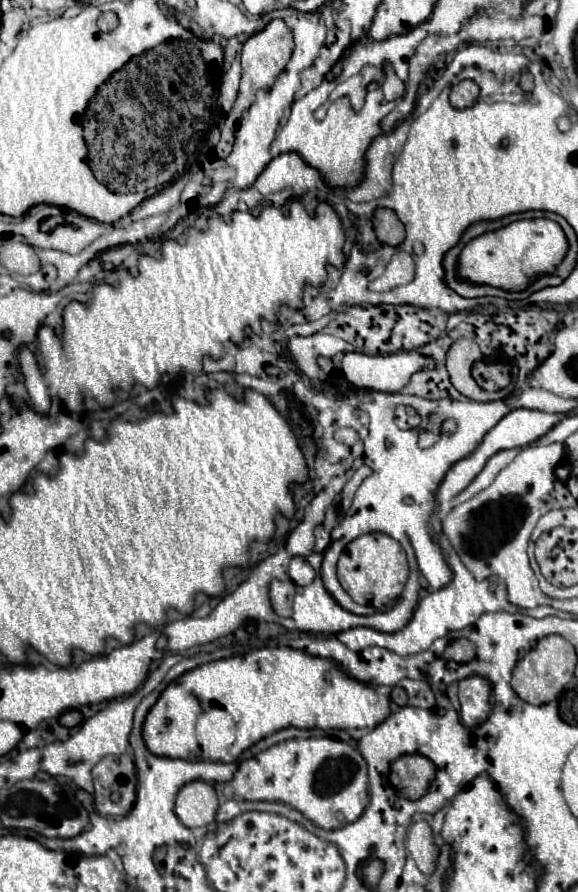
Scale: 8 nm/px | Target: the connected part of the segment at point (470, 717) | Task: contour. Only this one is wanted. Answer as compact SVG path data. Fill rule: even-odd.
M471 675L467 679L461 679L459 683L459 719L465 727L473 729L481 725L489 711L489 693L491 693L491 683L479 675Z

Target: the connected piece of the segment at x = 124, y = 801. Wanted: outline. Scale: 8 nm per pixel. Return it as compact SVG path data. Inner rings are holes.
M109 755L103 757L91 771L95 787L95 809L103 817L123 817L129 813L135 801L135 765L131 755ZM111 791L121 791L117 803L111 801Z

